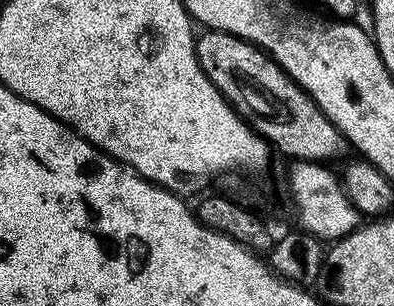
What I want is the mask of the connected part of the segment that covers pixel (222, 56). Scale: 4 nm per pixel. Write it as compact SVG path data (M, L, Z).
M202 30L196 36L195 42L197 60L203 73L207 73L207 77L213 82L215 89L219 89L219 93L227 100L229 106L246 120L266 143L276 150L278 147L283 154L290 155L288 157L290 160L306 159L308 163L333 161L329 159L337 159L344 151L347 151L345 138L342 137L338 127L321 112L313 98L302 87L297 86L290 75L267 52L256 47L254 43L248 43L238 35L232 35L226 31Z

